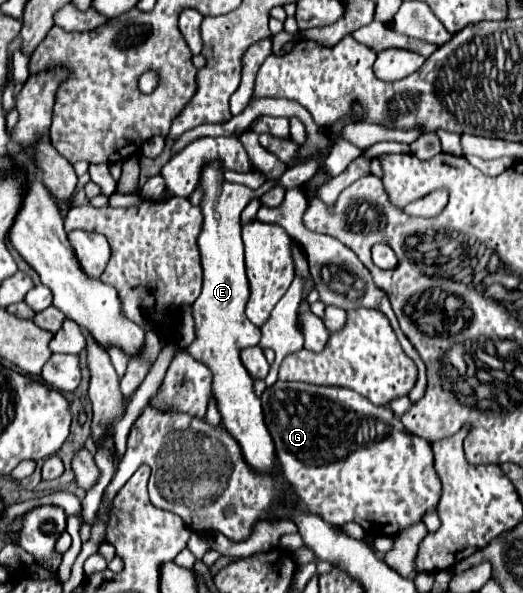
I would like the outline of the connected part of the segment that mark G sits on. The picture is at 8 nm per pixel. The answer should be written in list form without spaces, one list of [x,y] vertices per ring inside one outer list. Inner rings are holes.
[[[276,382],[274,386],[266,388],[264,394],[260,396],[262,400],[262,410],[264,410],[264,420],[266,426],[270,430],[270,436],[274,440],[276,446],[276,454],[278,460],[282,464],[282,474],[286,478],[286,482],[292,486],[292,490],[298,494],[298,498],[302,500],[302,504],[310,510],[314,510],[316,514],[320,514],[322,518],[326,518],[332,524],[346,524],[346,522],[358,522],[368,534],[384,534],[384,536],[392,536],[398,534],[402,528],[420,522],[422,514],[428,510],[434,510],[438,500],[440,500],[440,492],[442,492],[442,482],[434,470],[434,456],[432,456],[432,448],[428,442],[424,442],[424,438],[420,436],[412,436],[404,424],[400,422],[400,418],[396,418],[396,414],[386,406],[374,406],[372,402],[368,402],[364,396],[360,396],[358,392],[350,390],[350,388],[342,388],[342,386],[316,386],[316,384],[306,384],[306,382]]]

